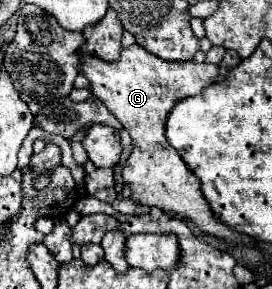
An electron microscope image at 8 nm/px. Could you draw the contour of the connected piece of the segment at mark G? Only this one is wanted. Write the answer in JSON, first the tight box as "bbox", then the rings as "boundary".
{"bbox":[81,45,255,247],"boundary":[[[139,45],[123,49],[121,59],[115,63],[105,63],[101,59],[85,55],[81,67],[85,77],[91,81],[91,93],[107,105],[107,109],[121,121],[121,125],[133,139],[133,153],[123,169],[123,181],[133,189],[133,197],[143,205],[159,207],[165,213],[175,213],[177,217],[191,221],[207,235],[235,241],[245,247],[255,247],[253,239],[245,237],[237,229],[231,229],[211,213],[211,207],[205,203],[205,197],[201,193],[199,179],[191,173],[179,153],[171,149],[165,137],[165,121],[171,109],[181,99],[199,95],[209,85],[213,85],[215,77],[219,75],[219,67],[195,61],[169,63],[147,53]]]}

